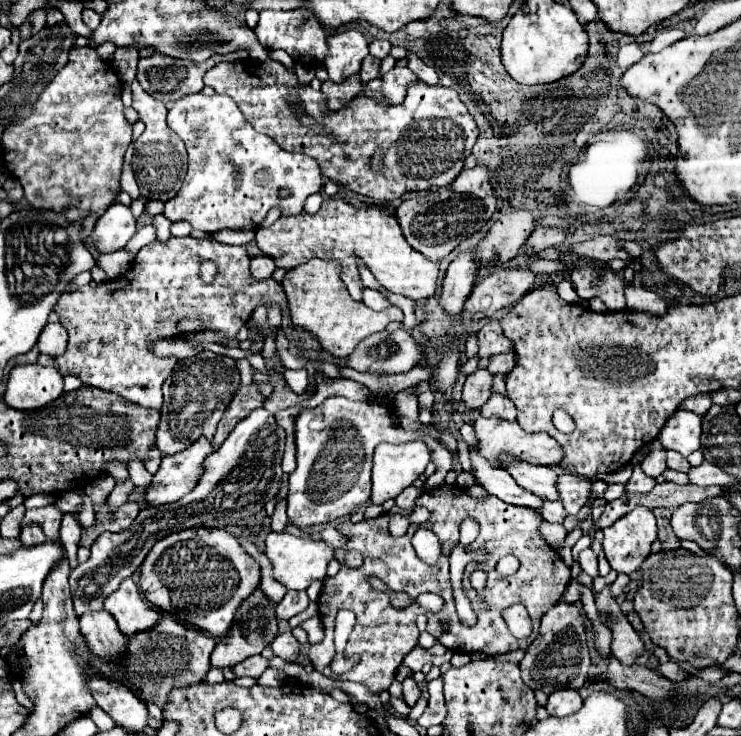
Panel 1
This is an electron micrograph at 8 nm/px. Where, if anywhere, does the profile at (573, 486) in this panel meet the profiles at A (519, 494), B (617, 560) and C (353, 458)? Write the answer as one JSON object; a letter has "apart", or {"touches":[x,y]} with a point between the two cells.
{"A":"apart","B":"apart","C":"apart"}

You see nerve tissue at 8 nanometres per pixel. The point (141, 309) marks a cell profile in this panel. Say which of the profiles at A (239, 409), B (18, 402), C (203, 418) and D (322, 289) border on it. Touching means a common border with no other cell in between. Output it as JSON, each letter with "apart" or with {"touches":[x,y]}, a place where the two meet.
{"A":"apart","B":{"touches":[50,366]},"C":{"touches":[163,383]},"D":{"touches":[285,294]}}

